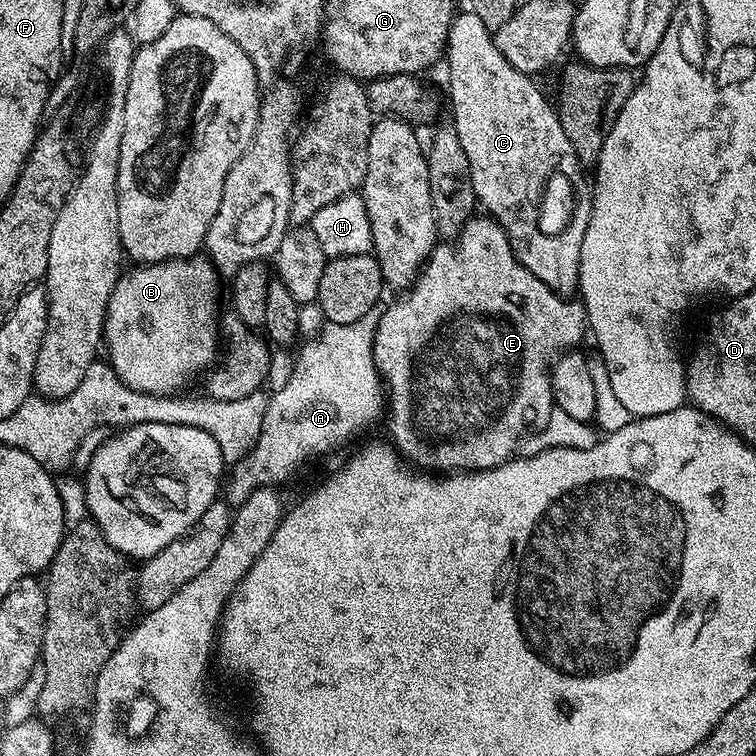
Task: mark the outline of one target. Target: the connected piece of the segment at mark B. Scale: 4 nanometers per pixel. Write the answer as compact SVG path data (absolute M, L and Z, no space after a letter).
M200 254L133 269L133 272L125 271L117 280L106 306L102 344L106 352L108 348L107 363L126 386L136 391L156 396L183 393L183 388L199 372L207 373L213 367L218 356L218 337L222 332L219 300L221 273L217 272L211 260Z

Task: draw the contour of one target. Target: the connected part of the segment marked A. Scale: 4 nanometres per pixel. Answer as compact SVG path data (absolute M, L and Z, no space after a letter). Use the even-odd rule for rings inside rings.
M371 308L358 322L349 324L323 325L324 329L313 338L309 344L299 345L300 353L295 353L293 374L287 385L278 393L269 395L266 406L266 416L262 423L262 432L254 448L231 465L226 476L226 483L222 488L222 496L229 505L238 506L246 502L259 488L280 486L283 480L292 476L292 471L303 460L318 452L328 452L339 444L347 442L351 436L362 431L367 424L372 423L380 416L380 411L386 408L386 389L381 381L380 372L374 362L374 338L376 327L380 322L381 309Z

